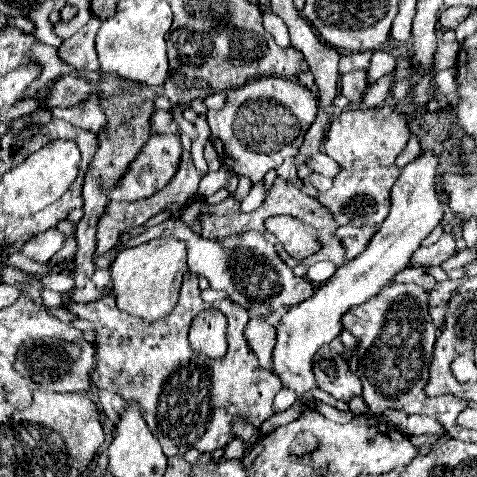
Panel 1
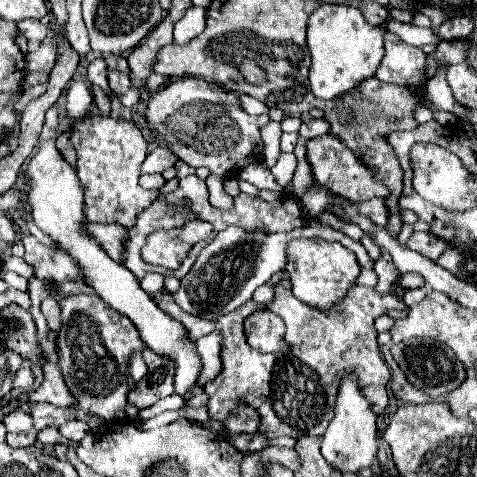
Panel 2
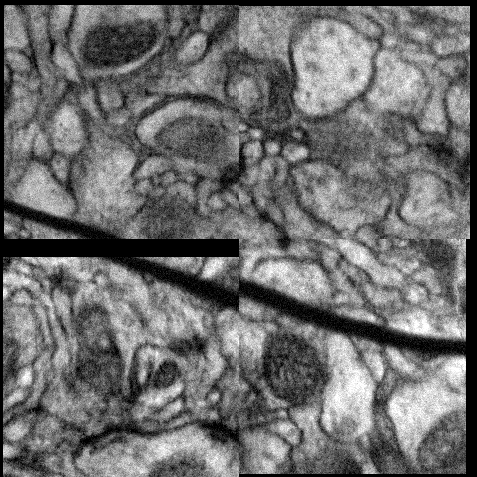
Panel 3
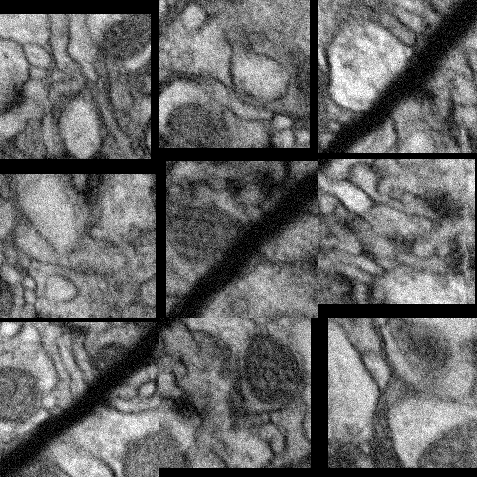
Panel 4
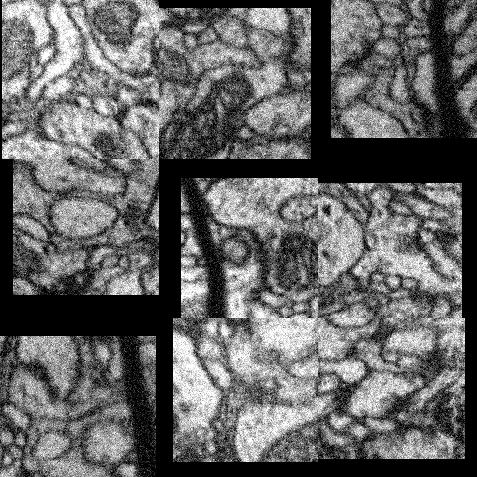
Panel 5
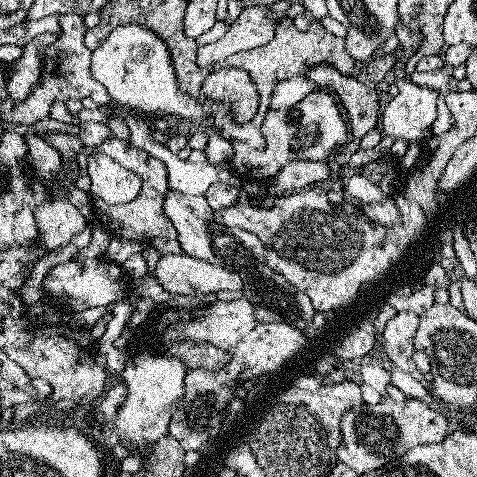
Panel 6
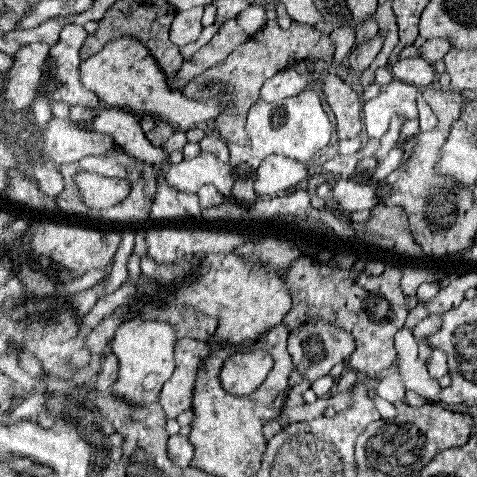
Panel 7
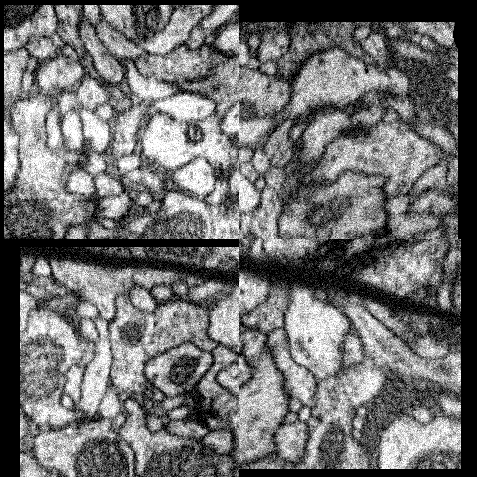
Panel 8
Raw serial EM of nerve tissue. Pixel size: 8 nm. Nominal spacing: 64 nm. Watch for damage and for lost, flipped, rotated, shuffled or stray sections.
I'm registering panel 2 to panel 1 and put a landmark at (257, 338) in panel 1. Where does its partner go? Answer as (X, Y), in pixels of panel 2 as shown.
(217, 342)

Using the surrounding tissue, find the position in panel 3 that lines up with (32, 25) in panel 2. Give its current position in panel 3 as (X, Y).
(15, 56)

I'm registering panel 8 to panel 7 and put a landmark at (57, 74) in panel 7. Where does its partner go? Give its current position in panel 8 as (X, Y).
(392, 84)

